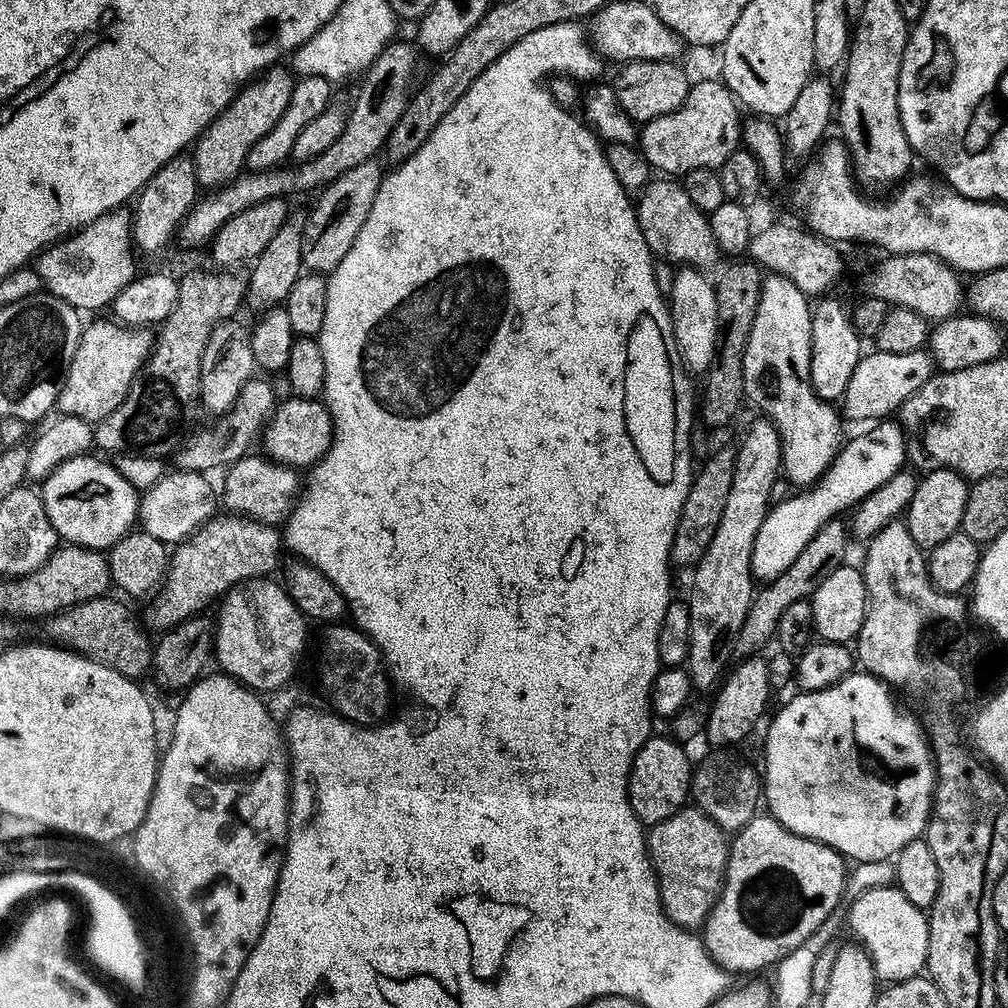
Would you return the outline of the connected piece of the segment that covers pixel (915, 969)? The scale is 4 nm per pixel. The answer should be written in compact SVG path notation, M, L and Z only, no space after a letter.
M895 886L868 888L848 912L848 928L859 945L868 952L873 970L884 982L909 980L925 971L928 946L928 917L925 909L914 906Z

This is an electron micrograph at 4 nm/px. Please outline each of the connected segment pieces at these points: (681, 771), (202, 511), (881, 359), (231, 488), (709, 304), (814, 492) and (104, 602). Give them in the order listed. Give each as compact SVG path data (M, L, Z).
M659 734L649 736L648 741L640 747L636 757L632 759L632 768L628 771L628 801L634 814L645 826L651 826L670 818L675 812L679 812L681 808L685 807L690 800L694 771L693 761L688 761L688 756L684 753L685 745L683 743L665 736L659 736Z
M179 470L165 471L160 480L142 492L138 500L138 524L139 527L154 538L158 538L165 546L175 546L181 540L185 540L192 532L197 532L207 520L212 519L218 508L218 496L212 493L212 484L203 471L190 472Z
M880 349L865 353L856 364L853 374L847 383L847 390L842 397L843 415L852 420L868 420L874 422L897 413L909 397L921 388L935 373L935 361L931 353L925 349L910 351L907 354L892 354Z
M245 454L237 459L235 463L227 469L228 477L224 480L224 496L222 492L222 504L224 504L229 513L237 516L246 516L249 520L258 520L265 524L273 526L279 525L281 521L287 517L288 513L294 507L294 501L298 496L298 489L301 487L302 480L298 477L297 469L287 466L277 466L275 463L269 462L263 455Z
M682 266L676 270L668 289L668 305L672 329L680 359L689 373L707 373L716 356L716 331L718 330L717 294L715 285L701 269Z
M878 422L868 432L864 432L843 443L832 464L817 483L803 489L780 504L775 503L768 511L754 540L751 554L751 570L753 577L764 582L771 582L792 562L806 544L812 540L828 521L839 517L842 511L848 511L870 495L883 482L889 481L903 469L906 448L903 429L897 423Z
M108 594L94 597L63 612L49 615L46 620L47 639L59 647L77 652L79 656L110 666L115 672L121 672L123 676L140 678L143 672L149 671L152 663L153 645L150 640L148 644L149 633L145 631L137 617L137 621L132 617L132 612L123 604L125 603L123 599L111 600L110 597L111 595Z

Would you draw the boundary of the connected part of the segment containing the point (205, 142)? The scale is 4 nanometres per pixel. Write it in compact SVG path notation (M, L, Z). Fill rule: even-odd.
M273 66L264 69L248 81L236 97L217 114L215 120L200 133L191 153L196 164L196 183L201 189L215 190L235 180L247 162L247 156L255 143L272 130L286 113L294 94L297 77L287 67Z

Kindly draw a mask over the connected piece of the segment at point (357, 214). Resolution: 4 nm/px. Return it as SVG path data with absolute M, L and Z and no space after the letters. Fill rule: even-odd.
M373 158L362 162L362 166L354 166L354 170L346 170L346 174L332 181L315 197L316 205L304 220L302 242L304 268L309 273L331 274L338 262L346 258L346 250L354 246L354 238L358 238L358 230L362 230L362 222L366 222L366 214L370 214L370 206L374 206L380 182L386 175L378 161Z

